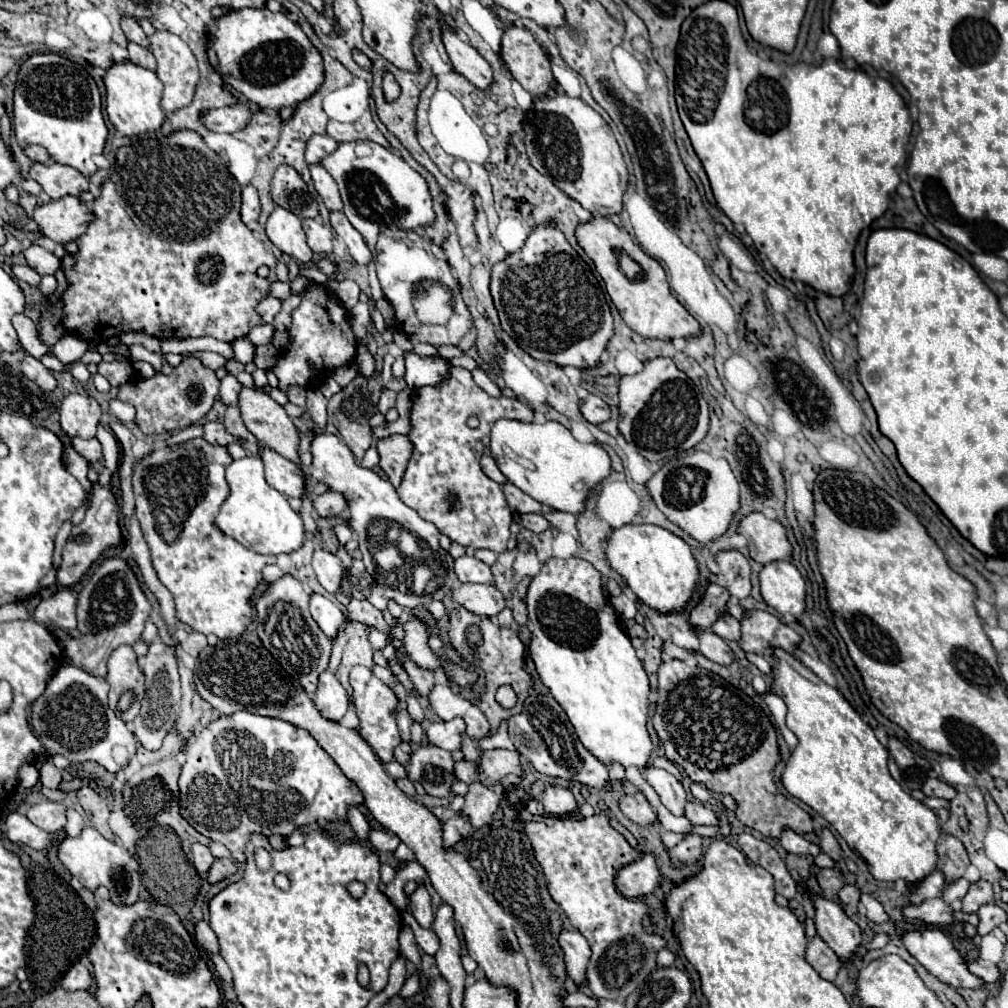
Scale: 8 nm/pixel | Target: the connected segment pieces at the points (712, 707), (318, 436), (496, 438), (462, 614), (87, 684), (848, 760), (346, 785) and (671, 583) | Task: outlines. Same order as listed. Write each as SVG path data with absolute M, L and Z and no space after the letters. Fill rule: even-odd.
M679 659L667 661L659 667L659 699L653 715L653 727L665 747L667 759L677 763L691 777L691 781L703 783L711 793L723 793L735 797L737 801L735 815L743 825L773 839L779 839L783 829L791 829L797 835L813 833L811 815L799 809L783 793L779 793L773 781L773 769L781 759L777 733L767 713L745 691L733 687L723 677L707 669L689 667L685 661Z
M313 429L311 455L313 455L309 471L311 477L327 483L331 491L343 493L349 501L351 529L359 539L359 549L363 551L363 563L369 575L373 577L373 587L367 601L375 605L379 611L387 607L389 599L395 599L399 605L409 609L415 609L417 605L425 605L429 601L443 601L457 585L457 575L453 571L453 557L439 545L439 535L441 535L439 529L433 523L421 519L411 507L407 507L387 479L377 475L373 469L361 467L341 437ZM401 529L409 529L409 533L413 533L427 545L423 549L431 549L431 553L421 553L423 557L419 561L405 559L397 547ZM417 563L423 563L433 571L433 577L427 581L423 595L415 595L413 591L413 569Z
M501 419L491 429L491 455L497 461L501 473L521 491L531 495L535 501L545 503L553 507L555 511L567 511L567 513L583 513L585 501L589 497L589 491L601 483L611 473L611 459L607 451L597 443L579 443L567 427L563 427L557 421L545 421L543 425L537 423L521 423L521 421L509 421Z
M457 607L449 613L449 621L451 621L451 629L449 629L449 639L451 645L467 659L467 661L475 661L483 667L485 671L485 695L479 699L477 707L485 713L487 721L491 723L491 733L497 731L499 723L511 715L521 713L523 709L523 701L527 699L527 691L531 687L531 675L527 671L523 671L525 665L525 645L521 643L521 639L517 637L517 633L509 627L501 629L499 625L495 625L489 617L483 615L475 615L471 611L467 611L465 607ZM501 685L511 685L519 697L517 705L513 709L503 709L497 701L495 701L495 691Z
M65 665L63 669L59 669L49 679L43 697L39 697L31 707L31 725L39 735L45 751L51 755L65 755L69 761L75 763L97 761L111 773L123 769L135 755L137 741L133 733L125 727L125 723L111 711L107 703L107 693L107 679L99 679L73 665ZM69 671L75 671L75 675L65 675ZM71 683L75 683L75 695L51 695L55 691L69 689Z
M775 649L771 665L771 689L775 689L775 693L779 693L787 703L787 727L799 737L799 745L793 749L793 755L781 777L785 789L825 817L847 841L847 845L867 861L873 871L871 875L877 881L895 883L897 879L903 879L907 889L913 891L929 873L935 871L937 865L935 845L941 837L937 813L903 791L901 785L891 777L887 769L887 749L877 741L873 729L863 723L859 713L835 687L821 681L811 669L807 669L783 649Z
M247 711L223 715L199 733L195 745L187 749L179 787L181 815L201 835L223 843L239 863L245 863L245 843L253 833L261 833L265 837L289 837L295 829L303 829L311 823L349 823L347 809L363 805L363 793L359 787L343 775L337 763L317 745L307 729L295 727L283 719L261 717Z
M625 525L615 529L607 539L607 561L629 583L633 593L659 613L681 613L699 581L693 549L681 537L657 525Z

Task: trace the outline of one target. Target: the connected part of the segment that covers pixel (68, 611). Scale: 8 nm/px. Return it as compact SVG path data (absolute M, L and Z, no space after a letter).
M79 587L61 589L53 597L43 599L37 609L33 611L33 619L45 627L51 629L51 625L63 625L63 629L75 629L75 593L79 593Z

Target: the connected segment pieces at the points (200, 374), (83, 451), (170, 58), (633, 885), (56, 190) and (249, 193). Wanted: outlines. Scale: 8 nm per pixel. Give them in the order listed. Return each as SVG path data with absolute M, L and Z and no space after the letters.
M185 357L169 375L155 373L153 377L139 379L137 383L123 383L119 387L117 399L137 409L135 423L145 435L155 435L155 433L183 429L201 421L207 415L207 411L213 407L219 395L219 385L221 381L217 379L213 369L205 367L195 357Z
M75 437L73 439L73 447L77 449L79 455L83 455L89 463L95 463L97 459L101 459L101 443L93 437L93 439L81 439L81 437Z
M157 31L157 33L155 33L153 37L149 37L149 39L151 39L151 53L153 53L155 59L157 59L157 77L159 77L161 83L165 85L163 97L161 97L161 107L163 107L163 111L165 111L167 115L171 115L171 113L175 113L177 109L191 105L191 101L193 101L193 93L195 93L197 83L199 83L197 59L195 59L195 55L191 53L189 45L187 45L181 37L173 35L173 33L169 33L169 31Z
M647 853L635 863L623 867L615 879L615 885L621 893L653 893L659 879L655 857Z
M35 163L29 171L29 177L35 179L51 199L61 199L65 195L81 195L89 189L89 181L77 169L61 163L41 165Z
M253 185L243 187L243 205L241 205L241 219L245 225L255 223L261 215L261 203L259 203L259 193Z

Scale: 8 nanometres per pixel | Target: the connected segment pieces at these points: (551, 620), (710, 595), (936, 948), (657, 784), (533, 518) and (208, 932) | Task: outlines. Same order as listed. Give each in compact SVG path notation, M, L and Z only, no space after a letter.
M569 557L569 559L549 559L541 573L537 577L533 577L531 585L529 585L529 591L527 591L527 611L529 611L529 623L527 627L531 629L533 637L531 637L531 645L529 645L529 653L537 665L537 673L541 677L541 681L551 689L555 701L563 707L563 711L567 713L571 725L575 727L575 733L579 735L581 743L605 765L609 763L619 763L623 767L637 767L637 769L645 769L647 767L647 761L651 757L651 751L653 751L653 743L651 743L651 737L647 733L647 715L649 715L649 695L651 695L651 687L649 687L649 677L643 669L643 663L639 661L639 657L635 655L635 649L631 645L631 639L629 635L625 633L623 625L621 625L621 619L615 615L615 609L611 609L611 603L609 599L605 599L605 595L601 593L601 573L585 559L579 559L579 557Z
M711 583L705 591L703 601L691 611L691 623L699 629L711 631L713 623L727 613L727 601L729 601L729 591Z
M925 929L923 933L909 931L903 935L903 943L909 953L943 983L955 989L981 989L985 985L981 977L969 971L967 961L941 929Z
M649 767L645 777L647 777L647 783L657 791L661 803L673 815L683 815L685 813L687 793L685 793L683 785L671 773L667 773L663 769L657 769L657 767Z
M525 513L521 515L521 525L529 531L535 531L535 533L541 533L541 531L547 531L549 529L549 521L541 515L541 513Z
M199 921L195 925L195 929L197 929L197 941L199 941L199 945L205 947L207 953L217 955L219 953L219 939L217 939L215 931L209 927L209 923L207 921Z

